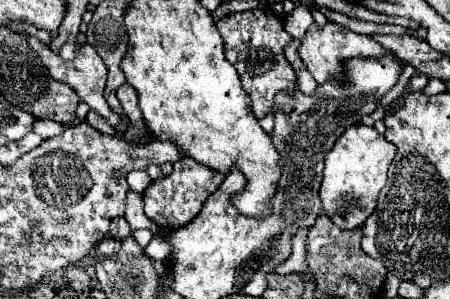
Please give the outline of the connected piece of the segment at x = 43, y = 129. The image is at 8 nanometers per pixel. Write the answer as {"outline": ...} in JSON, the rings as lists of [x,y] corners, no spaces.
{"outline":[[[36,119],[34,125],[32,125],[32,131],[38,133],[42,139],[50,139],[50,137],[56,137],[64,131],[62,125],[50,121],[50,119]]]}

